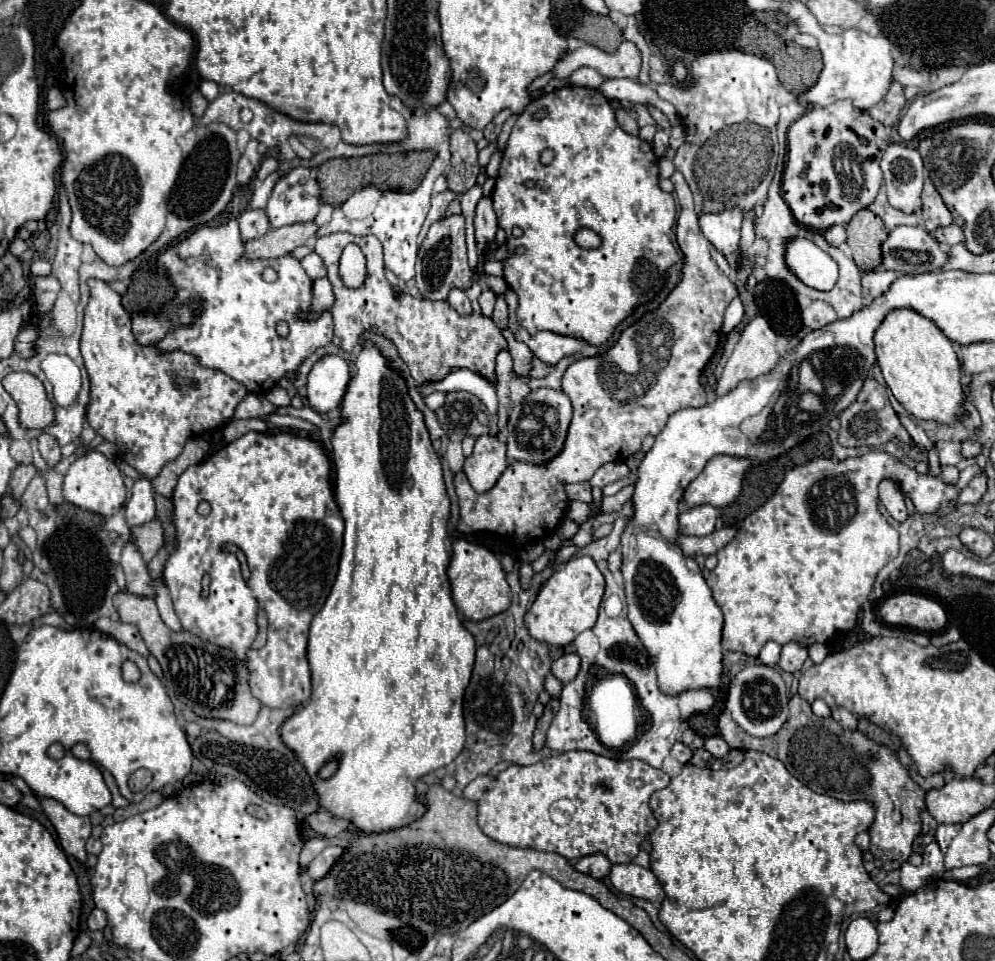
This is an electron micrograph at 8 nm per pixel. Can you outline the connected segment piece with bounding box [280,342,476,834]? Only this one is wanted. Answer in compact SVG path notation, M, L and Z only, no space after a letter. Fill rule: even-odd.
M362 342L362 350L360 350L354 364L356 364L356 376L352 378L348 392L346 392L342 406L340 406L340 414L346 418L346 422L340 424L332 432L332 446L334 446L332 460L336 466L336 502L338 502L342 518L346 522L344 546L342 546L338 576L336 576L336 582L332 586L332 592L326 598L326 604L322 606L322 610L314 616L312 628L310 628L310 642L308 642L308 662L310 662L310 670L312 670L310 702L306 702L298 712L294 712L282 724L280 734L282 734L282 742L298 756L304 770L308 772L312 788L316 790L320 808L330 812L334 818L350 820L358 832L374 834L374 832L402 828L402 826L408 826L410 822L418 820L426 812L426 806L418 800L414 782L418 778L426 776L428 772L450 764L460 754L460 750L466 742L462 700L464 700L464 690L470 682L470 674L472 674L472 666L474 666L476 642L474 642L472 634L464 628L462 620L458 618L456 606L454 606L452 596L450 596L450 582L446 576L446 568L448 568L450 554L452 554L452 542L450 542L450 536L446 530L448 518L450 518L450 500L448 500L446 486L442 480L442 466L440 466L440 460L432 448L424 418L416 410L412 400L408 398L406 382L396 372L388 370L386 358L382 358L380 352L370 342ZM330 760L336 760L338 768L328 780L322 780L318 776L318 770Z

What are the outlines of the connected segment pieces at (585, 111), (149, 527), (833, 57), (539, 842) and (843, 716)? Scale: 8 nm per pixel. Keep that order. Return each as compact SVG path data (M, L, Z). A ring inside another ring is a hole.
M564 86L564 88L558 88L542 98L534 98L526 110L518 116L514 128L512 128L512 134L508 138L508 144L504 148L504 156L502 156L502 166L500 166L500 174L496 178L496 186L494 186L494 192L492 192L492 206L494 206L494 212L496 212L496 218L498 218L498 226L506 232L506 246L510 250L510 256L502 262L504 264L504 280L506 284L516 292L518 296L518 308L516 308L516 318L520 322L520 326L524 326L530 336L534 336L536 332L540 330L550 330L554 334L560 334L560 336L572 336L572 338L578 338L578 340L584 340L592 346L602 346L616 330L616 326L620 322L624 322L638 306L650 302L656 298L656 294L660 292L660 288L664 286L662 278L666 274L666 270L670 266L674 266L682 256L680 256L680 250L672 244L670 240L670 232L674 228L674 220L676 220L676 204L674 204L674 196L668 194L668 192L662 192L660 186L658 186L658 156L654 154L652 146L638 138L638 136L632 136L628 132L624 132L618 124L616 124L616 118L614 118L614 110L610 106L610 102L604 98L604 94L600 90L592 90L592 88L580 88L580 86ZM538 110L546 110L546 116L542 120L536 120L534 114ZM550 148L554 152L554 160L550 162L550 166L544 166L540 162L540 154ZM526 180L532 180L534 186L532 188L526 188L524 182ZM512 226L518 226L522 228L522 236L520 238L514 238L512 236ZM580 228L590 228L594 230L602 244L594 250L584 250L580 248L576 242L574 242L574 234L580 230ZM518 248L524 248L526 252L524 254L518 254L516 250Z
M154 520L144 526L132 528L132 536L134 536L136 546L140 548L142 556L146 558L146 562L150 562L156 556L156 552L160 550L160 546L164 544L164 526L160 520Z
M814 28L808 34L816 36L818 42L822 42L822 60L824 60L824 68L822 68L822 74L820 74L816 86L806 92L808 102L812 102L816 106L818 104L828 106L836 100L850 98L854 102L854 106L858 106L860 110L868 110L886 96L886 92L892 84L894 44L884 34L870 36L858 28L844 30L842 34L826 34L826 32Z
M570 750L564 754L548 756L530 766L510 766L502 770L498 776L478 776L464 788L464 796L478 802L478 826L484 830L486 836L518 848L534 848L544 852L562 854L568 860L580 860L588 854L604 852L612 864L632 862L640 850L640 842L656 828L656 818L648 806L652 792L666 788L670 784L670 776L658 768L642 760L614 760L608 756L600 756L588 750ZM568 798L574 802L576 810L566 826L558 826L550 820L548 810L550 806L560 800Z
M832 708L832 718L846 730L856 730L856 726L858 726L858 718L852 712L848 712L846 708Z

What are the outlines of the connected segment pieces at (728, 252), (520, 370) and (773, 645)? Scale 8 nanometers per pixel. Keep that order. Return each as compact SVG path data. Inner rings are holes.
M726 210L722 214L702 214L700 216L700 228L704 236L724 256L732 256L738 250L740 226L742 226L740 210Z
M508 328L502 330L502 334L506 334L506 340L508 340L508 350L514 360L514 372L520 374L522 378L530 378L530 368L532 368L532 358L534 358L530 354L530 348L522 346L522 342L516 342L514 334L510 334Z
M766 642L766 646L762 648L762 652L760 652L758 658L766 666L776 666L778 658L780 658L780 650L782 650L782 646L778 642Z

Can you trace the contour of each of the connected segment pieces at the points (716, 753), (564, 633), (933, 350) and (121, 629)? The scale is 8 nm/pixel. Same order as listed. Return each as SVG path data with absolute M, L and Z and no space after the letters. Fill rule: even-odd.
M712 736L706 740L706 750L714 756L714 758L722 758L730 752L730 746L720 738L720 736Z
M590 556L572 558L562 570L554 572L538 592L530 610L524 614L530 636L550 646L568 646L580 632L594 626L598 618L598 606L604 594L604 578Z
M892 310L874 336L878 366L894 398L908 414L938 424L954 424L966 418L964 388L960 384L960 362L954 344L928 320L914 310Z
M98 618L98 622L94 624L100 632L116 638L118 642L126 644L130 650L142 654L142 656L148 656L146 652L146 644L142 642L136 626L130 626L130 624L122 624L122 622L114 622L110 618Z

